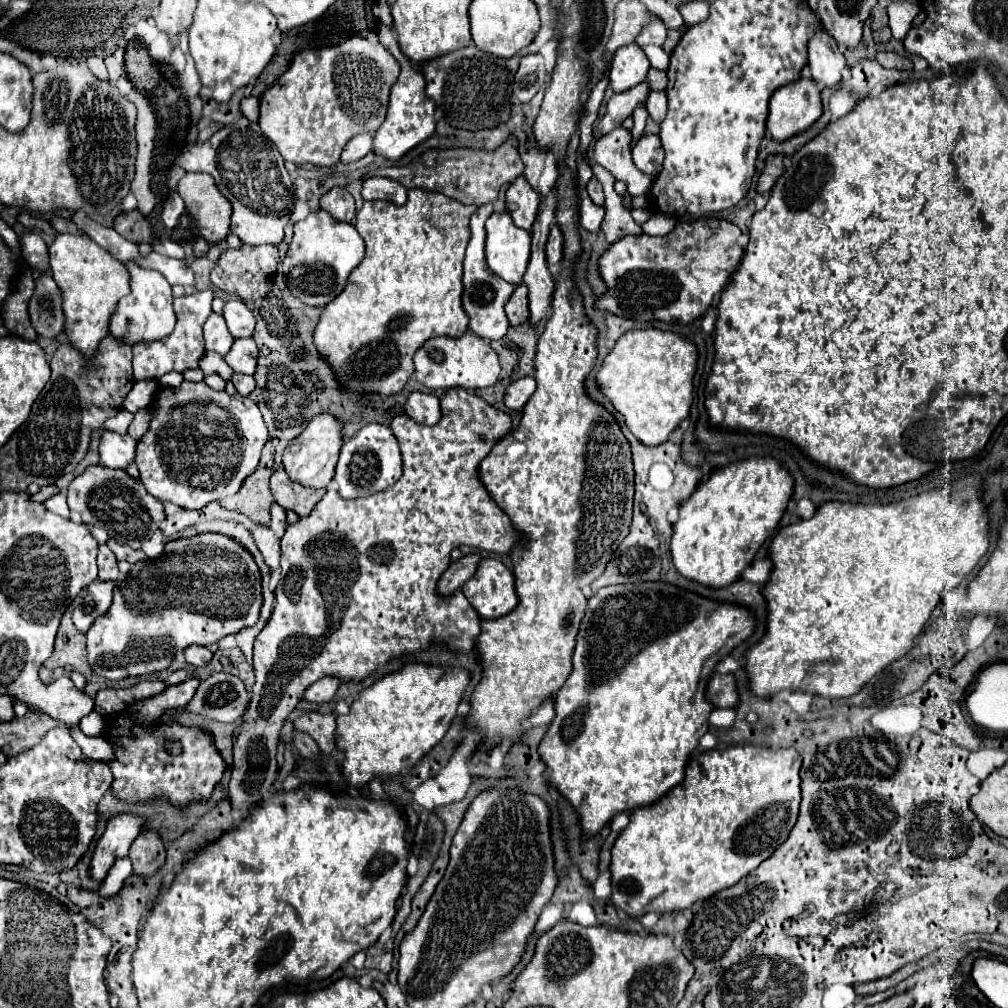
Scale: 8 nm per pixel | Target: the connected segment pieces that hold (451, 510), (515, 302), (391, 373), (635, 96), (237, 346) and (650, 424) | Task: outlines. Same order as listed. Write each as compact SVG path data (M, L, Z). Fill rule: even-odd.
M446 390L438 424L422 426L410 416L400 414L390 422L390 428L398 436L404 458L404 474L396 484L368 498L352 500L342 498L338 488L330 486L308 516L298 516L294 524L286 526L286 534L282 536L282 576L276 588L276 608L256 636L256 684L252 688L252 702L242 724L234 732L234 770L228 786L234 810L250 810L270 794L278 772L276 744L280 728L312 682L322 676L332 676L340 682L360 682L388 660L426 650L434 642L448 646L448 650L456 654L470 652L474 638L480 634L480 616L462 590L456 590L448 598L440 596L436 590L440 576L450 566L450 552L456 546L472 546L510 554L518 542L510 518L492 500L478 474L484 456L512 430L510 414L494 408L474 392Z
M524 282L520 286L516 286L512 298L508 300L506 304L506 314L508 314L508 320L510 320L510 326L518 326L518 324L524 324L530 316L528 312L528 290L524 286Z
M422 188L408 190L404 206L392 202L364 202L356 214L356 230L366 242L364 260L350 272L346 288L324 306L312 342L318 356L328 362L338 384L352 400L370 394L392 396L400 392L412 376L414 352L434 336L458 338L468 328L468 316L460 306L462 282L460 270L464 262L464 246L468 244L468 218L476 212L474 204L456 202L440 192Z
M640 82L640 86L634 86L628 92L614 94L610 98L610 102L608 102L604 118L598 120L598 132L600 134L608 134L612 128L620 126L622 120L628 118L628 116L632 116L634 108L648 98L648 92L650 92L648 82Z
M252 338L234 340L230 352L226 354L226 362L234 372L254 374L258 362L258 346Z
M656 328L630 330L618 338L596 374L606 398L622 414L630 432L644 446L666 442L670 432L688 416L692 406L692 378L696 372L696 346L674 332Z

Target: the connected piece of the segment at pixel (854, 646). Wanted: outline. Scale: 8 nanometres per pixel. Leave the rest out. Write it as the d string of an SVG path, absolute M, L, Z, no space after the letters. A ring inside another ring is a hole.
M966 476L962 480L956 480L948 486L934 488L930 492L924 492L914 498L900 500L896 504L850 504L850 502L826 502L816 510L816 514L810 520L798 520L796 524L782 526L778 534L770 542L768 558L772 562L772 572L768 582L762 588L762 596L766 598L766 632L752 648L744 652L746 658L746 676L750 680L750 690L758 698L770 698L782 690L790 692L808 692L822 698L850 698L856 692L862 690L862 686L882 672L890 662L896 662L896 658L902 658L914 640L924 630L926 620L930 618L930 612L940 604L942 590L958 586L978 564L978 560L988 550L988 516L986 506L982 502L980 494L980 476Z

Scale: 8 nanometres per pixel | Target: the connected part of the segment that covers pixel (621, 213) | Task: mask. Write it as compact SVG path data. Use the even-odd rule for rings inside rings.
M588 156L588 164L590 164L594 176L598 178L598 182L604 188L606 216L604 216L604 222L602 222L602 230L606 234L608 244L616 242L616 238L622 238L624 234L642 234L642 228L632 220L630 210L624 206L622 196L618 196L616 190L614 190L614 182L616 182L614 176L608 170L604 170L600 164L596 164L590 156Z

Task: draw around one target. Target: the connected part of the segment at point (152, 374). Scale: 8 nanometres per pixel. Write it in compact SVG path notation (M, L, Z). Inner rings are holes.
M194 292L188 296L174 298L174 312L176 312L176 326L170 336L154 342L138 342L134 344L134 380L160 380L168 372L184 372L188 368L198 368L200 358L204 356L204 338L202 326L212 314L212 298L214 292Z

